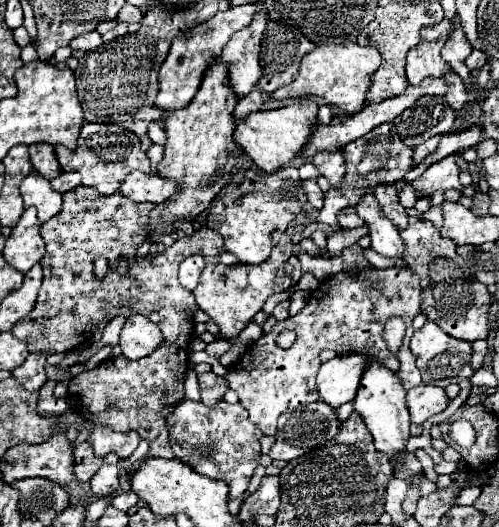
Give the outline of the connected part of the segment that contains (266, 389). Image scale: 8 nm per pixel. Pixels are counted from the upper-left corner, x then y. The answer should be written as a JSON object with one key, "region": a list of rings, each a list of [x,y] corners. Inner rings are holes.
{"region":[[[388,267],[386,269],[366,268],[360,274],[371,281],[376,282],[375,287],[368,287],[364,281],[354,279],[352,275],[346,275],[346,271],[340,271],[338,275],[322,281],[316,291],[312,291],[306,299],[306,305],[296,317],[290,317],[286,321],[280,321],[272,327],[270,333],[262,335],[254,345],[246,349],[246,353],[238,359],[236,365],[232,365],[226,373],[228,387],[232,391],[238,391],[240,403],[250,411],[252,423],[256,423],[264,435],[276,435],[276,421],[284,411],[292,411],[298,407],[304,407],[312,401],[318,401],[318,387],[316,387],[316,373],[320,369],[320,351],[322,349],[332,349],[336,353],[372,353],[374,357],[390,357],[392,353],[388,351],[386,343],[382,337],[384,323],[390,317],[402,317],[406,321],[406,337],[412,337],[412,321],[420,313],[420,277],[410,271],[408,267]],[[282,329],[292,329],[296,331],[296,343],[290,349],[280,349],[276,345],[276,337]]]}

